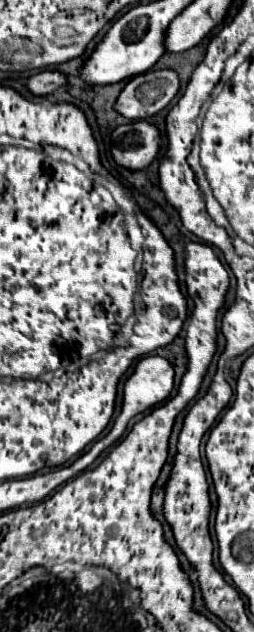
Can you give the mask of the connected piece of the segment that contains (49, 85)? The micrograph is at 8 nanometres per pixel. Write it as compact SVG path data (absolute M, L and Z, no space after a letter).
M42 71L28 79L28 89L34 95L48 95L60 87L66 87L66 81L68 77L60 71Z

